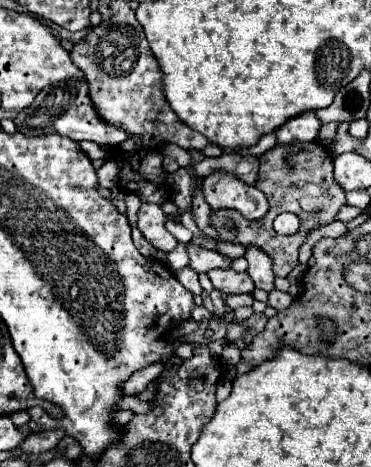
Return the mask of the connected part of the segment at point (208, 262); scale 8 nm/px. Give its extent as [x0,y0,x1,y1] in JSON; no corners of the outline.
[186,244,224,274]

